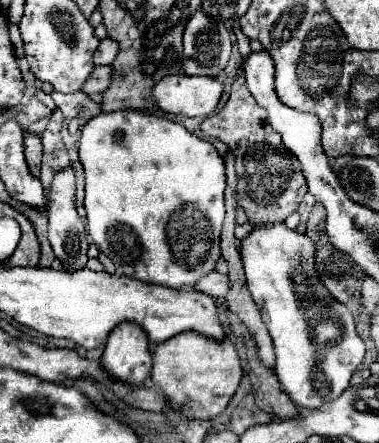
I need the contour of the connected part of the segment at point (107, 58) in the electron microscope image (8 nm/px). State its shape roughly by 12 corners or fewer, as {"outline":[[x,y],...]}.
{"outline":[[102,39],[94,65],[112,65],[118,55],[118,43]]}

